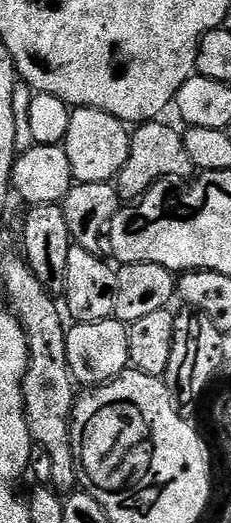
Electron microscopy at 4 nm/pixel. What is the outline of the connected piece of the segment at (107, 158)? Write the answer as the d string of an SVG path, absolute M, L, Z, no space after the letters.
M91 106L71 109L68 136L64 145L68 152L68 164L72 164L75 183L113 183L118 177L120 168L124 168L124 163L128 161L130 135L131 131L128 129L127 123L121 122L119 118L108 112Z

